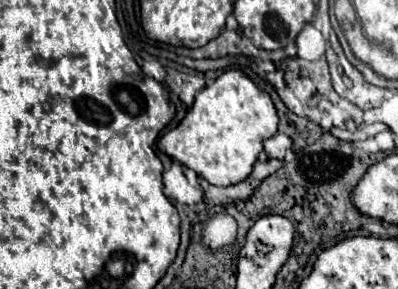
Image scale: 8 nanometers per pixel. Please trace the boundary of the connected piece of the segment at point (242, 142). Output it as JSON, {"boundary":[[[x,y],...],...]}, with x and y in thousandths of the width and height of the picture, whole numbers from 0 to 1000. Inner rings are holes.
{"boundary":[[[580,239],[565,246],[555,266],[545,266],[530,301],[515,301],[490,336],[490,356],[465,398],[465,412],[394,488],[394,516],[405,529],[420,529],[430,550],[460,564],[465,578],[485,585],[500,612],[520,619],[530,640],[560,640],[560,647],[595,640],[626,612],[636,564],[661,522],[661,481],[686,474],[696,460],[696,419],[701,419],[696,384],[676,322],[656,315],[616,253]]]}

